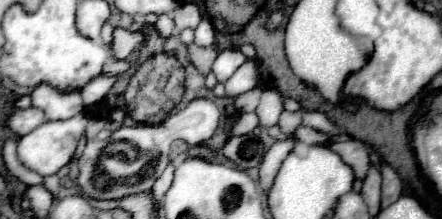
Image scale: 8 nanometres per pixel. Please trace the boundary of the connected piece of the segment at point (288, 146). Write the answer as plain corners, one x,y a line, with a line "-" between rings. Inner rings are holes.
288,138
288,140
284,140
284,142
276,142
276,144
266,152
266,156
264,156
262,164
260,164
260,188
262,188
264,192
268,192
268,190
272,188
272,182
274,182
278,170
280,170
280,164
282,164
282,160
292,152
294,144
296,144
294,138

